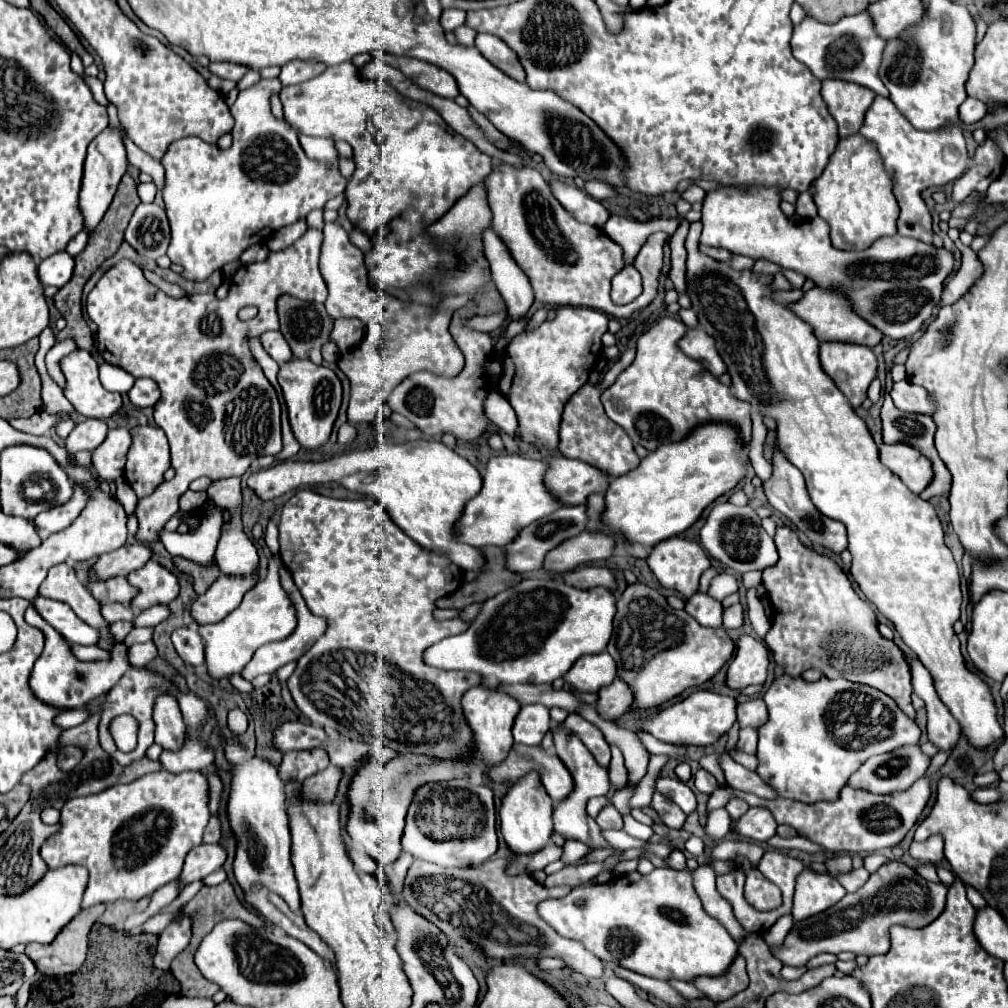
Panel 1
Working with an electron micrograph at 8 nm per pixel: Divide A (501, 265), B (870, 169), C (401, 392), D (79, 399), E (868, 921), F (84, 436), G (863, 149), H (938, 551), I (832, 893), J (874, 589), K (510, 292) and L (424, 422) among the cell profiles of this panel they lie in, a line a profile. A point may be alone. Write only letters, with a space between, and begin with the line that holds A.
A K
B G
C L
D
E
F
H J
I

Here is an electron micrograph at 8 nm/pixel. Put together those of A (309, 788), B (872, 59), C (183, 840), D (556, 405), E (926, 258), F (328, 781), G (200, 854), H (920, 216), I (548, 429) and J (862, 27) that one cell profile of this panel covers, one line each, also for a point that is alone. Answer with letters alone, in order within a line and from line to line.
A F
B J
C
D I
E
G
H

